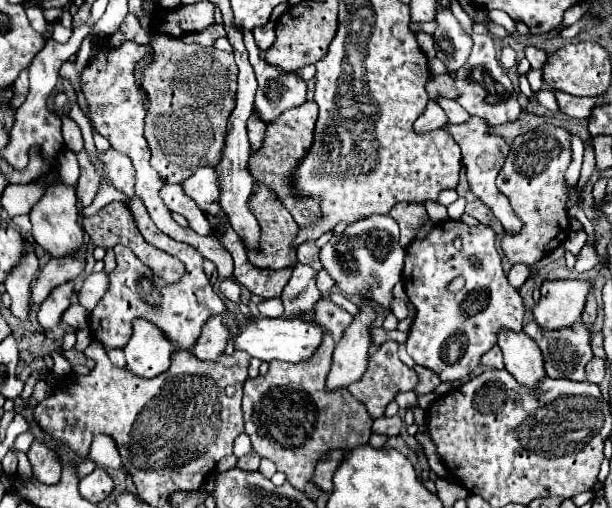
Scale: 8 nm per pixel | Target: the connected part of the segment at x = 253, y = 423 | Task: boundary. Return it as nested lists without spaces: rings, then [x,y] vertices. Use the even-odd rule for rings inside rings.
[[[326,333],[320,349],[312,355],[310,361],[304,363],[284,363],[284,361],[270,361],[270,369],[264,377],[248,379],[244,383],[244,421],[246,421],[246,435],[252,439],[252,445],[260,457],[266,457],[276,463],[278,471],[286,473],[290,483],[296,489],[304,489],[310,483],[310,477],[314,475],[314,465],[318,459],[328,453],[334,447],[358,447],[368,443],[372,417],[366,413],[364,405],[354,401],[354,397],[346,389],[338,391],[326,391],[326,375],[330,371],[334,341],[330,339],[330,333]]]

